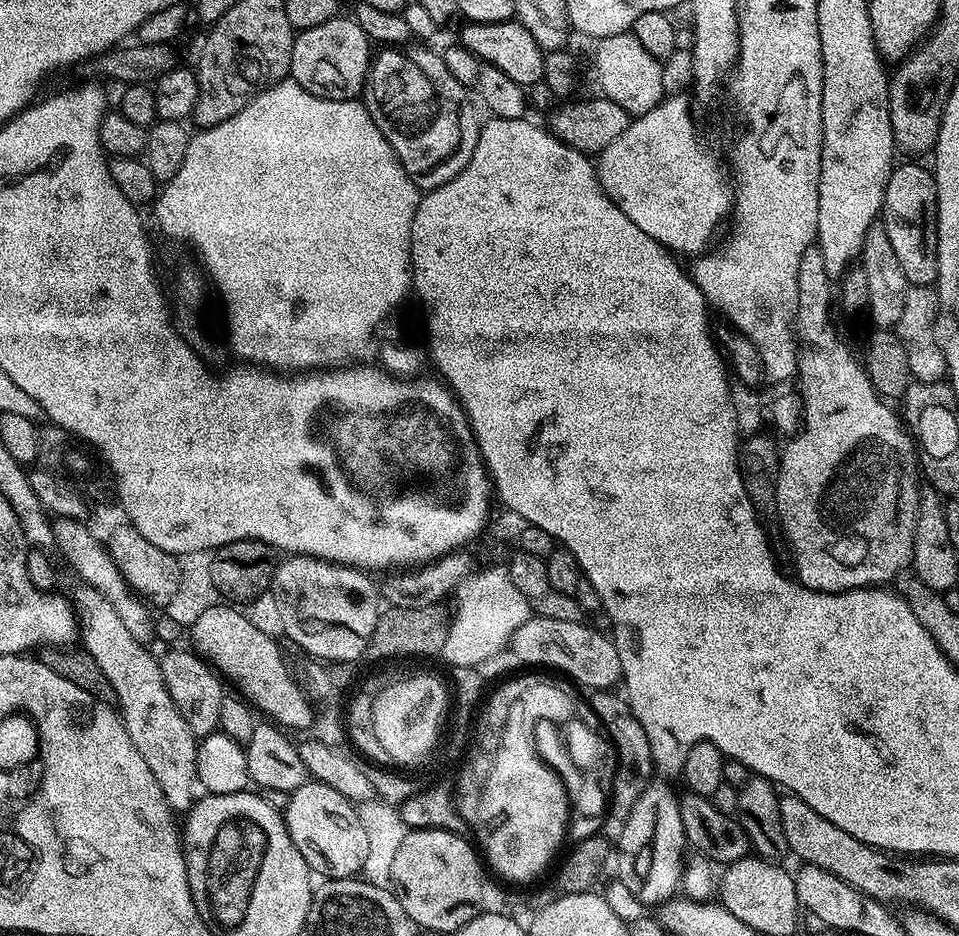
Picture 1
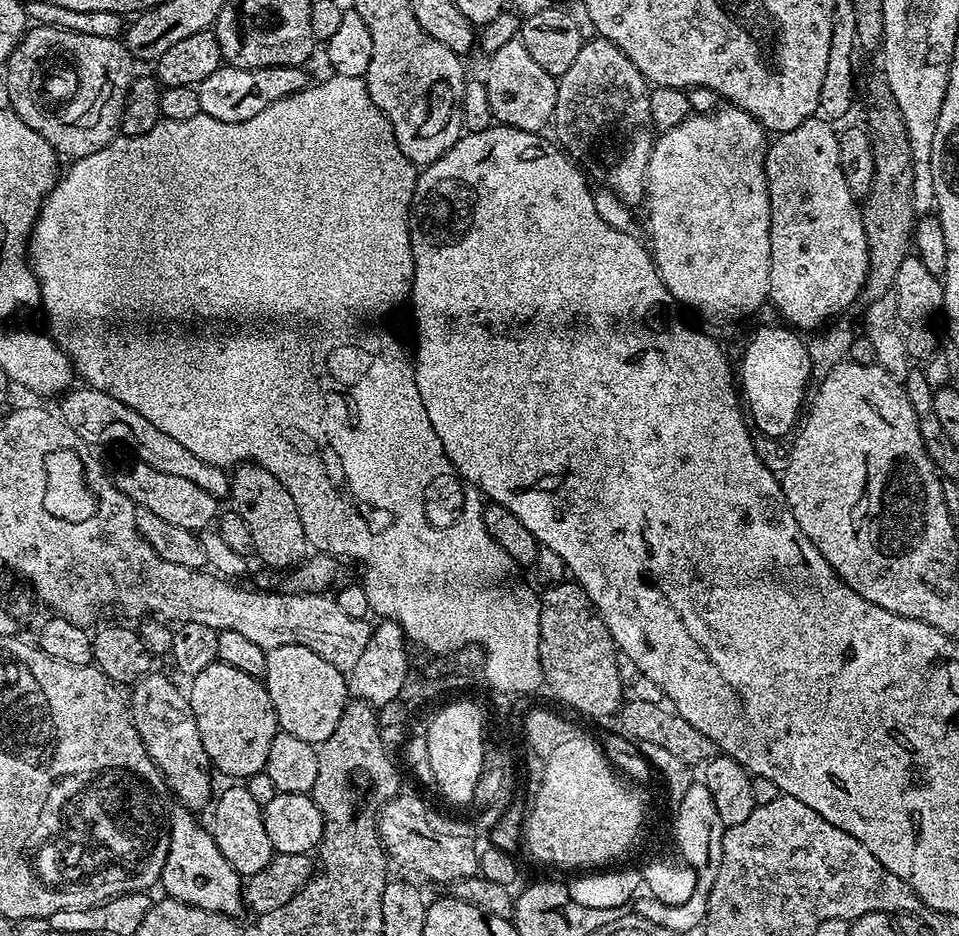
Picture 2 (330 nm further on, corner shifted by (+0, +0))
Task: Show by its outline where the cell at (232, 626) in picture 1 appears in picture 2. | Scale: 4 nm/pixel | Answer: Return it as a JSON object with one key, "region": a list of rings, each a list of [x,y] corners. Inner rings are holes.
{"region":[[[306,646],[270,648],[267,649],[267,657],[262,683],[270,694],[279,731],[294,734],[294,738],[302,738],[302,742],[310,742],[314,746],[325,744],[334,734],[334,730],[338,730],[338,722],[344,717],[344,706],[350,700],[345,673],[340,672],[330,662],[326,662],[326,658],[314,654],[314,650],[306,650]]]}

